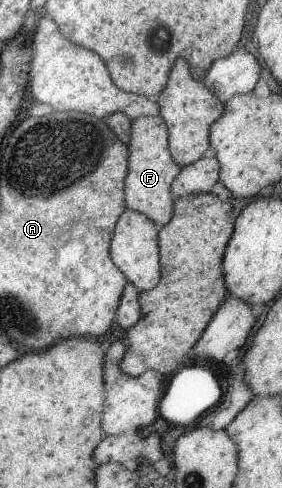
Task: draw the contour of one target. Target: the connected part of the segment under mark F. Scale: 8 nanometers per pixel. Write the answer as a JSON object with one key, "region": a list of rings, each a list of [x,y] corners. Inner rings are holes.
{"region":[[[116,112],[103,119],[111,132],[128,146],[128,171],[125,179],[125,204],[128,210],[146,215],[148,219],[166,225],[173,216],[176,198],[171,185],[182,169],[173,159],[169,150],[169,133],[162,117],[144,116],[131,120],[122,112]]]}

